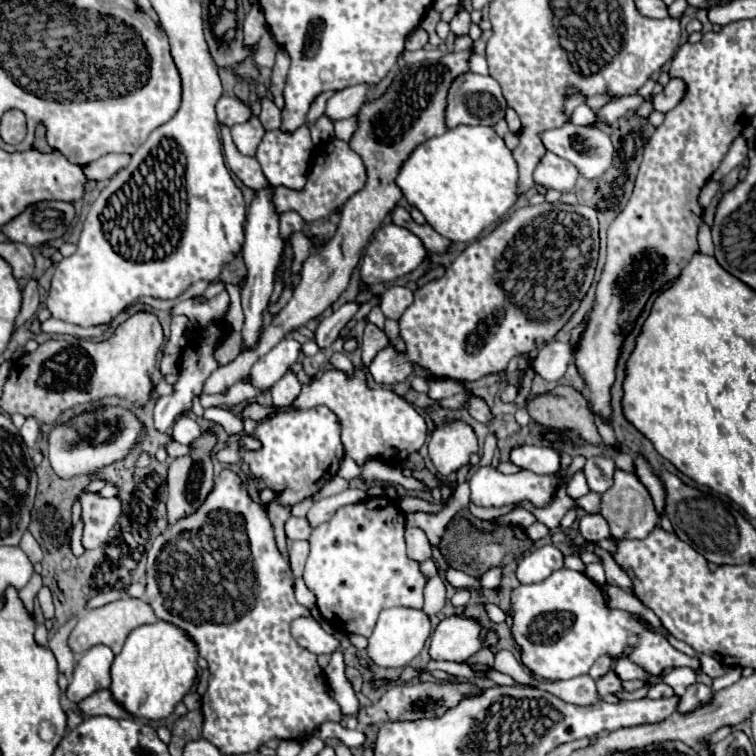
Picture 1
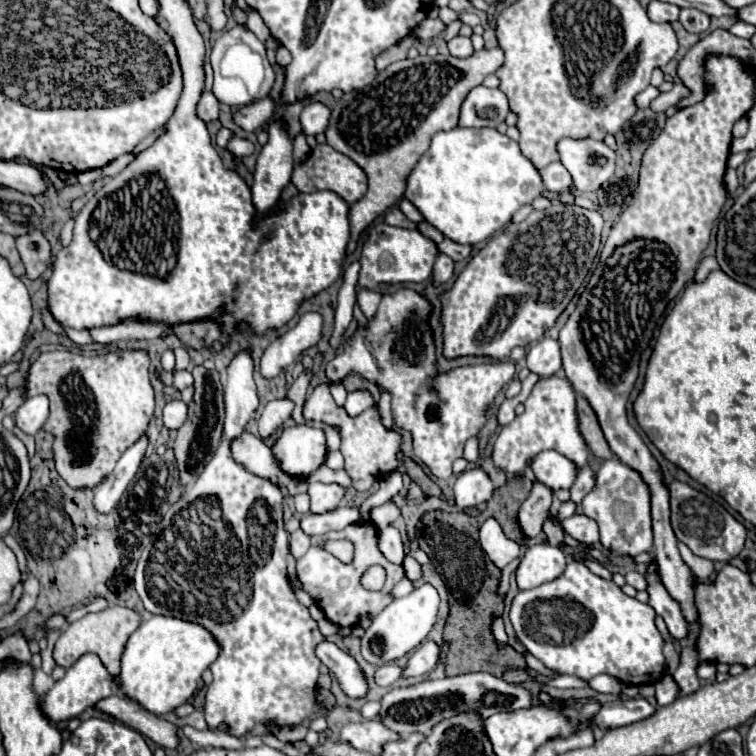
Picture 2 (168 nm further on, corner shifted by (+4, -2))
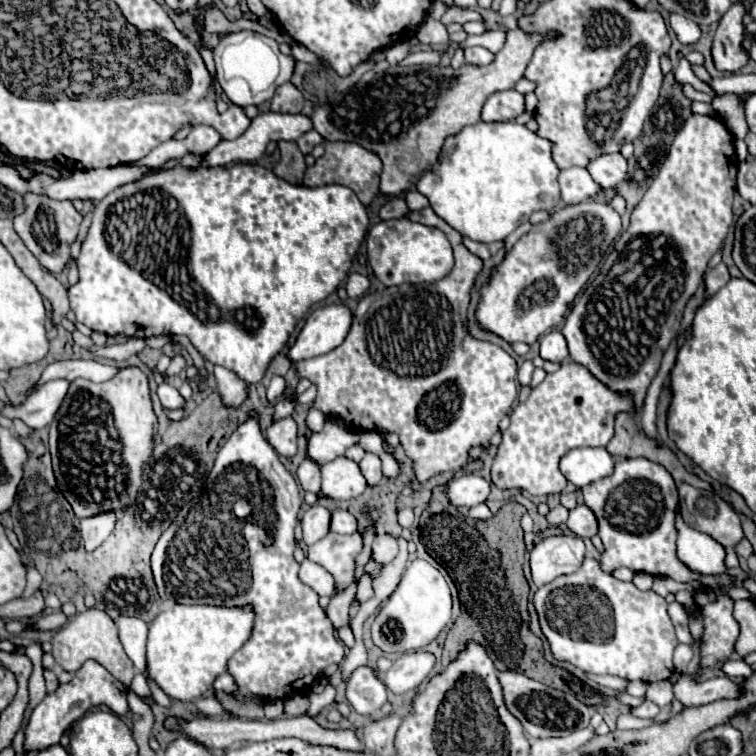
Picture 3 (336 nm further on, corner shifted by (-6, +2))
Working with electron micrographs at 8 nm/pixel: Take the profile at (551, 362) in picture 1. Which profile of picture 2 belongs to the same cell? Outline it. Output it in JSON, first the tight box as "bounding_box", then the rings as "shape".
{"bounding_box":[526,338,562,378],"shape":[[[542,338],[540,342],[536,342],[528,354],[526,354],[526,362],[530,372],[546,378],[546,376],[554,376],[560,368],[562,368],[562,358],[560,358],[560,344],[558,340],[552,338]]]}

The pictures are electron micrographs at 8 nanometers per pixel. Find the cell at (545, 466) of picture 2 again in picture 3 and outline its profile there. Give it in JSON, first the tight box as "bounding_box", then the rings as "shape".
{"bounding_box":[560,448,614,488],"shape":[[[576,448],[560,460],[560,470],[576,488],[614,472],[614,458],[606,448]]]}

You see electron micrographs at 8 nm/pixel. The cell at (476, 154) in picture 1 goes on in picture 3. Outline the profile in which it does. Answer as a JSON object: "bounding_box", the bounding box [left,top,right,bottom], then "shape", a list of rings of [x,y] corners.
{"bounding_box":[416,122,560,242],"shape":[[[478,122],[446,138],[438,166],[420,178],[416,188],[430,200],[432,210],[462,236],[476,242],[496,242],[514,232],[532,212],[554,212],[560,202],[558,172],[560,168],[552,160],[552,144],[546,138],[540,138],[536,132],[516,122]]]}

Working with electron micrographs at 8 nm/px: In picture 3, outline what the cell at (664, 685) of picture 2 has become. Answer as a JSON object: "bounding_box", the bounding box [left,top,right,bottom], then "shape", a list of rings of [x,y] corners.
{"bounding_box":[674,674,742,706],"shape":[[[682,674],[680,682],[674,684],[674,698],[680,700],[686,706],[700,706],[700,704],[710,704],[716,700],[738,700],[742,696],[742,684],[728,678],[728,676],[718,676],[710,678],[706,682],[696,682],[690,676]]]}

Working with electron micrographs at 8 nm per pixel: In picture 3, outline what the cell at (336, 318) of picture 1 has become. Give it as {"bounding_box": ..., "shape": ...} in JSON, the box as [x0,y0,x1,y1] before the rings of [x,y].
{"bounding_box":[272,402,294,420],"shape":[[[278,402],[278,404],[274,406],[274,416],[272,416],[272,420],[282,420],[282,418],[290,416],[292,410],[294,410],[294,402]]]}

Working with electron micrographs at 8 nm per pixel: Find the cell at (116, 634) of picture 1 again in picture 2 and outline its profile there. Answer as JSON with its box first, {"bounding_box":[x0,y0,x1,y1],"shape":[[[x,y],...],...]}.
{"bounding_box":[54,606,142,676],"shape":[[[108,606],[102,612],[86,614],[78,622],[72,622],[60,634],[60,638],[58,638],[56,646],[54,646],[54,660],[56,660],[56,664],[60,664],[64,668],[70,668],[82,654],[94,652],[94,654],[100,656],[100,660],[106,666],[106,670],[112,676],[118,676],[118,672],[120,672],[120,656],[122,656],[122,650],[126,646],[126,640],[140,624],[142,624],[142,616],[136,610],[126,608],[126,606]]]}

